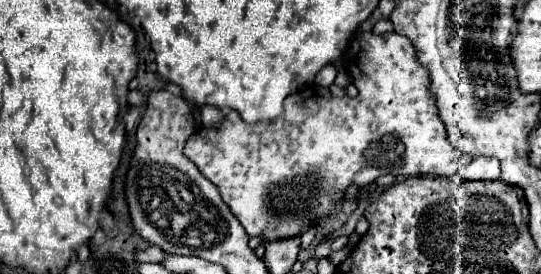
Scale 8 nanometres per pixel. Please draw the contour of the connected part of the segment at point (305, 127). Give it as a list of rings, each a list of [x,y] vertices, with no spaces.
[[[362,32],[362,34],[354,37],[350,43],[354,43],[354,47],[360,48],[358,58],[347,58],[350,61],[352,83],[360,90],[356,98],[332,98],[328,88],[312,84],[308,88],[302,88],[296,94],[290,94],[286,98],[286,102],[284,102],[282,114],[272,124],[246,124],[234,110],[224,110],[226,118],[224,118],[224,122],[220,124],[218,130],[212,130],[212,128],[206,128],[206,132],[200,130],[194,136],[190,136],[190,140],[186,142],[184,154],[200,168],[202,176],[206,176],[220,190],[222,200],[228,204],[232,214],[240,220],[240,224],[244,226],[244,230],[248,232],[250,238],[264,236],[266,242],[296,238],[296,236],[304,234],[306,230],[310,230],[312,226],[322,224],[322,222],[334,218],[342,210],[342,198],[344,198],[346,188],[350,184],[366,186],[366,184],[374,182],[376,178],[380,178],[384,174],[394,174],[394,176],[420,176],[420,174],[426,176],[426,174],[432,174],[432,176],[448,176],[450,178],[450,176],[456,176],[472,160],[472,156],[468,156],[468,154],[464,156],[464,152],[460,152],[460,150],[450,146],[446,126],[444,126],[444,122],[438,116],[438,110],[436,110],[436,104],[434,104],[434,96],[428,90],[428,72],[424,72],[424,68],[418,64],[414,48],[412,48],[408,38],[404,38],[404,36],[396,34],[396,32],[386,32],[386,34],[380,34],[380,36],[376,36],[372,32]]]

